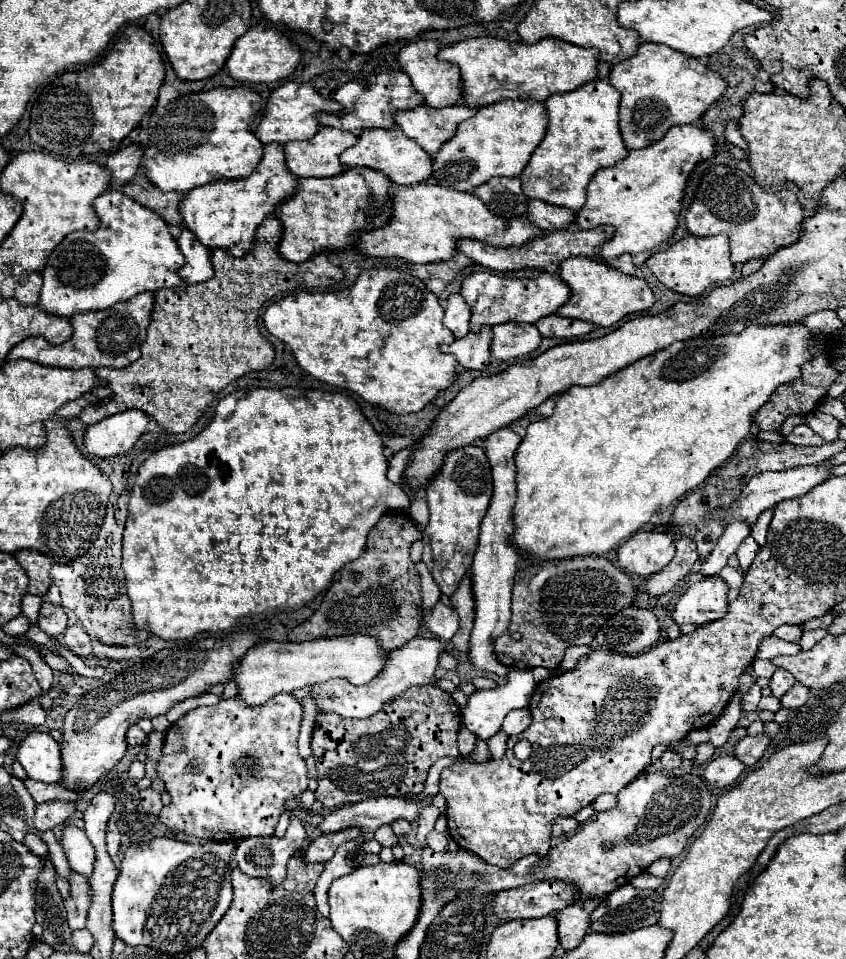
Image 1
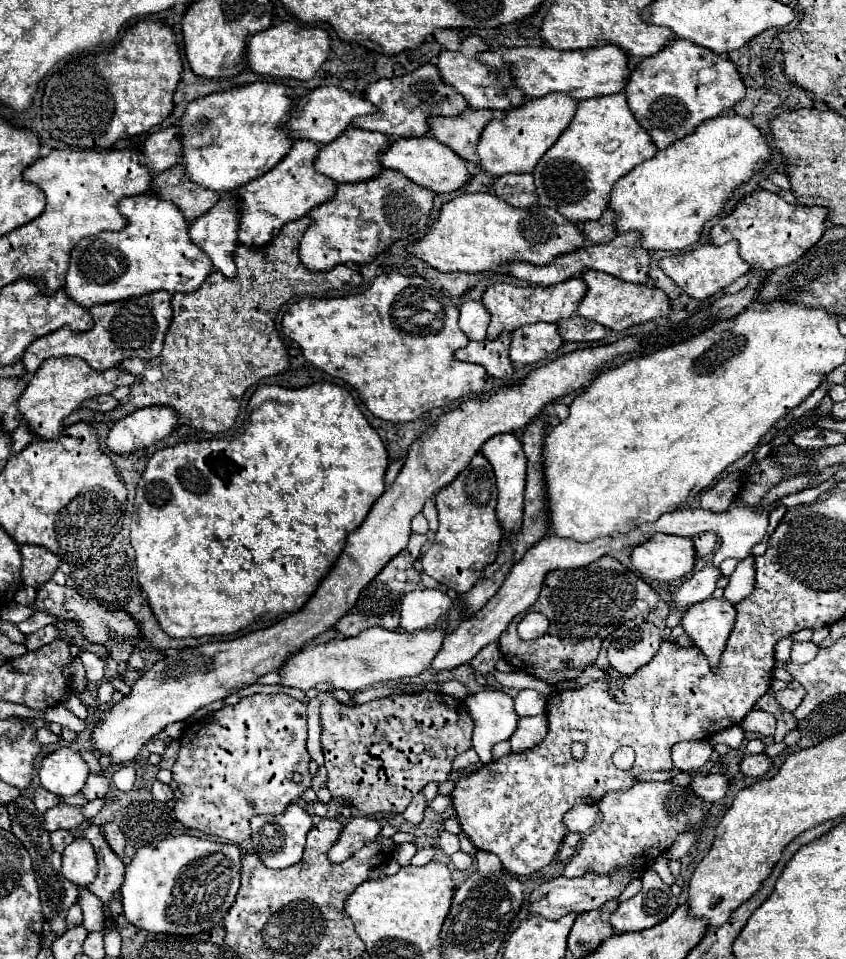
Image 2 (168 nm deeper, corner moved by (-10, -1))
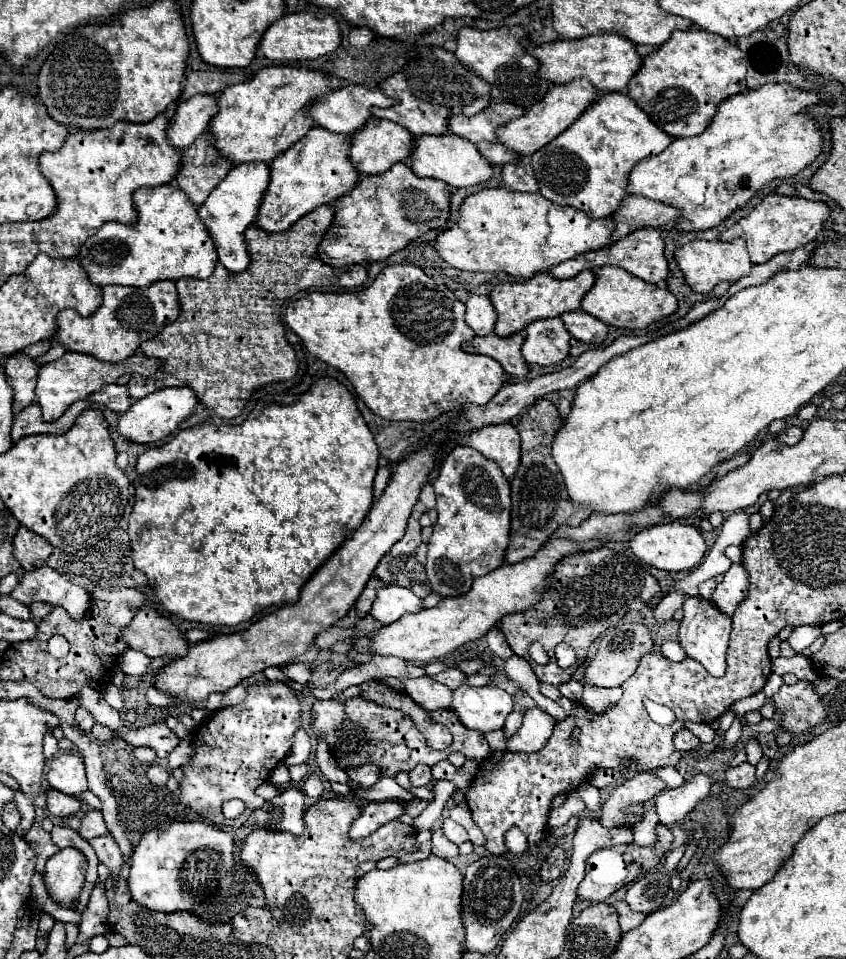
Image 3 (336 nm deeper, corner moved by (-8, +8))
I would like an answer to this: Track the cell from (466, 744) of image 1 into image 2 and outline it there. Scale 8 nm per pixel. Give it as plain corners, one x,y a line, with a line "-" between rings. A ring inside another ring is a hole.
470,748
470,750
466,750
466,752
462,752
462,754
456,756
454,768
456,768
456,770
462,770
462,768
466,768
466,766
470,766
470,764
476,764
476,762
478,762
478,754

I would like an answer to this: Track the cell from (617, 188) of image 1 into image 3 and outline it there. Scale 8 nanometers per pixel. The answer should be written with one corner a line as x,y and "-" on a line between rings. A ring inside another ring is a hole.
768,83
760,89
732,95
718,105
712,123
702,135
678,137
662,153
638,161
628,175
626,191
628,195
644,195
664,205
676,207
682,213
674,225
676,231
706,231
716,227
732,211
744,207
748,199
764,189
772,179
792,177
816,159
816,155
822,151
822,137
816,123
802,113
808,105
814,105
822,99
826,99
826,95
806,93
786,83

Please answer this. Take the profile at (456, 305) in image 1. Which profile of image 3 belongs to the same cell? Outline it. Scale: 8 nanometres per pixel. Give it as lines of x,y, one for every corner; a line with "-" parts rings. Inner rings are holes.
470,295
466,301
466,323
476,335
492,333
496,321
496,309
486,295

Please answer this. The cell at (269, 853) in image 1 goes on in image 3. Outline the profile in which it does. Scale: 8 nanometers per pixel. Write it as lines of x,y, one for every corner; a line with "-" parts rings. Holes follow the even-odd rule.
288,787
280,797
264,803
252,813
252,823
266,831
286,831
302,835
304,831
304,795
296,787

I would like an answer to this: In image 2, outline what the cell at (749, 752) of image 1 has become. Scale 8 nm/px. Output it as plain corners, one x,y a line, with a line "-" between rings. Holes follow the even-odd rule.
754,754
754,756
742,758
740,772
750,778
762,778
770,770
770,766
772,766
772,762
766,754

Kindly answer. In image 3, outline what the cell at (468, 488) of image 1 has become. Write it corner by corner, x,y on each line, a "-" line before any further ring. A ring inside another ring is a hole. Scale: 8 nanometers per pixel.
458,445
442,461
438,477
434,479
432,485
436,491
438,521
428,541
426,575
432,585
432,591
444,597
446,595
454,597
466,593
476,577
488,575
490,571
502,565
502,557
508,545
508,531
510,531
510,483
506,481
506,477
502,477
502,471
494,461
486,459
482,453
478,453
468,445

